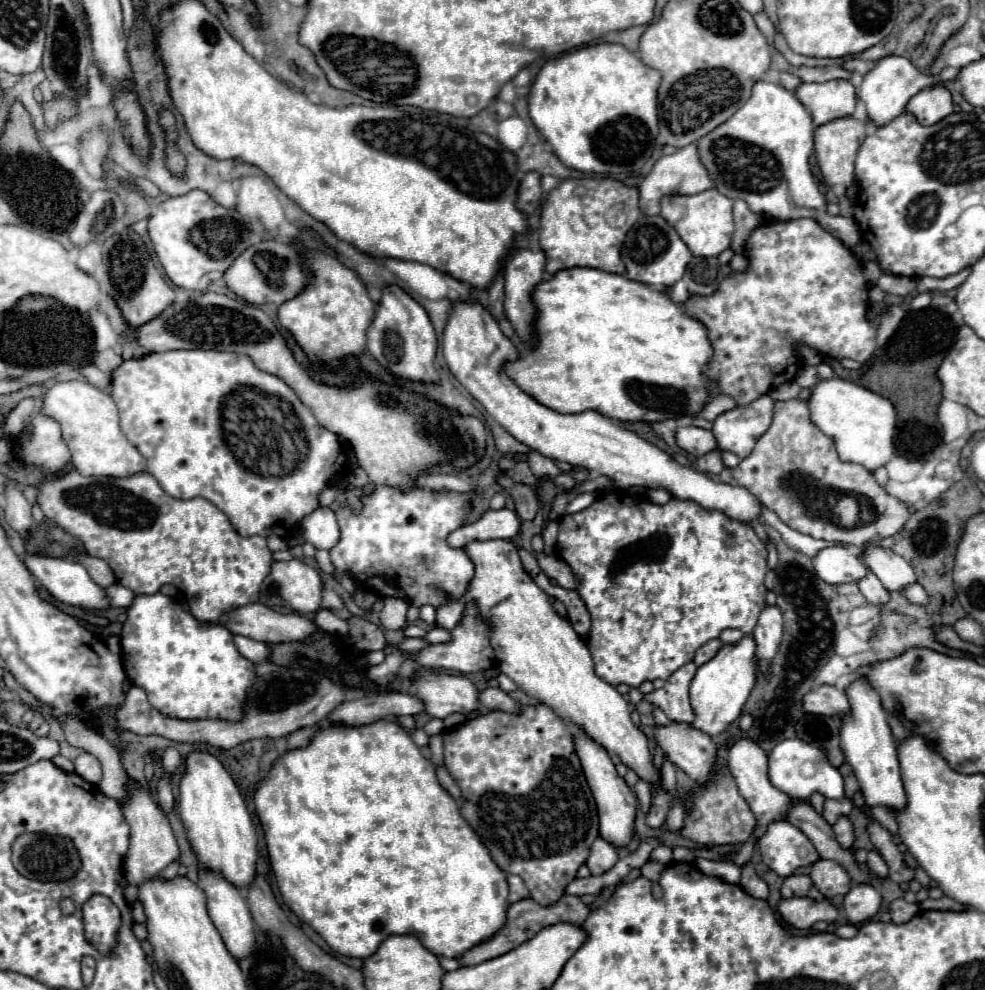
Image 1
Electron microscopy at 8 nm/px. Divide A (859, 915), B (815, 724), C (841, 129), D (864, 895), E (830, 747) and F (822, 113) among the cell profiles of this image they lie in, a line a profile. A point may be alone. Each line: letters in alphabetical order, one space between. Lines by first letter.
A D
B E
C
F

